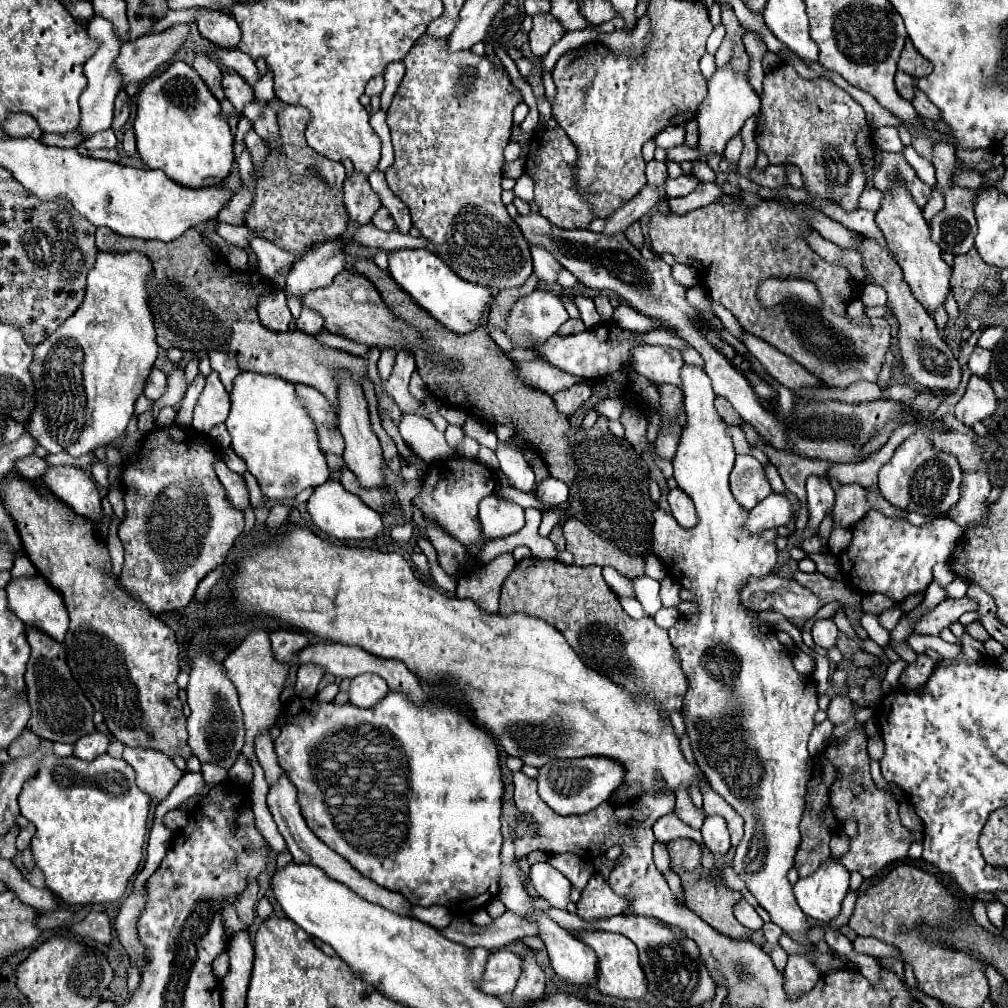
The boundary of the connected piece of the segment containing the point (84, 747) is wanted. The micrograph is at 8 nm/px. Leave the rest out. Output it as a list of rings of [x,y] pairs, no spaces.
[[[94,732],[88,736],[82,736],[76,744],[74,744],[74,756],[80,760],[94,760],[96,756],[104,754],[108,748],[110,736],[104,732]]]

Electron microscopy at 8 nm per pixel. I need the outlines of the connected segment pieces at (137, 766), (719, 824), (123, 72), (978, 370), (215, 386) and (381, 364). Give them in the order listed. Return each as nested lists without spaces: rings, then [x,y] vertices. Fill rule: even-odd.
[[[126,746],[122,758],[136,770],[138,788],[142,788],[154,802],[162,802],[182,778],[182,772],[172,758],[162,752]]]
[[[708,816],[700,828],[706,848],[712,854],[726,854],[730,850],[730,836],[722,816]]]
[[[188,24],[172,26],[160,34],[140,36],[140,40],[124,42],[114,60],[114,68],[122,76],[122,88],[128,84],[142,84],[156,68],[168,64],[178,48],[184,44]]]
[[[976,346],[976,350],[972,352],[972,356],[970,356],[970,360],[968,360],[968,368],[970,368],[972,374],[984,376],[984,374],[988,372],[988,368],[990,368],[990,362],[992,362],[990,350],[984,350],[984,348]]]
[[[210,372],[206,378],[206,388],[194,408],[194,428],[212,428],[228,418],[230,412],[230,396],[222,386],[216,372]]]
[[[384,350],[384,352],[380,354],[380,360],[378,360],[378,374],[380,374],[382,382],[386,382],[388,376],[392,374],[394,358],[396,358],[396,352],[392,352],[392,350]]]

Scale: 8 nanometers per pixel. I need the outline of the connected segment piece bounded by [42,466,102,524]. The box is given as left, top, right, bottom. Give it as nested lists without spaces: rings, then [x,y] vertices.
[[[50,466],[42,482],[54,492],[56,498],[60,498],[64,504],[74,508],[76,514],[84,518],[96,520],[96,524],[102,520],[102,506],[100,506],[100,494],[96,490],[96,482],[78,466]]]

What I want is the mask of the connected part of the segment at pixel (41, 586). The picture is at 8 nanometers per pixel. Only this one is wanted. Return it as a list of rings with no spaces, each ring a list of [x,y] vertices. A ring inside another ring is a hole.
[[[34,576],[34,578],[14,578],[8,588],[8,604],[10,610],[24,622],[30,626],[36,626],[38,630],[46,632],[48,636],[52,636],[54,640],[62,642],[66,632],[68,632],[68,612],[64,606],[64,600],[60,596],[60,592],[54,592],[52,586],[48,584],[48,580],[44,576]]]

